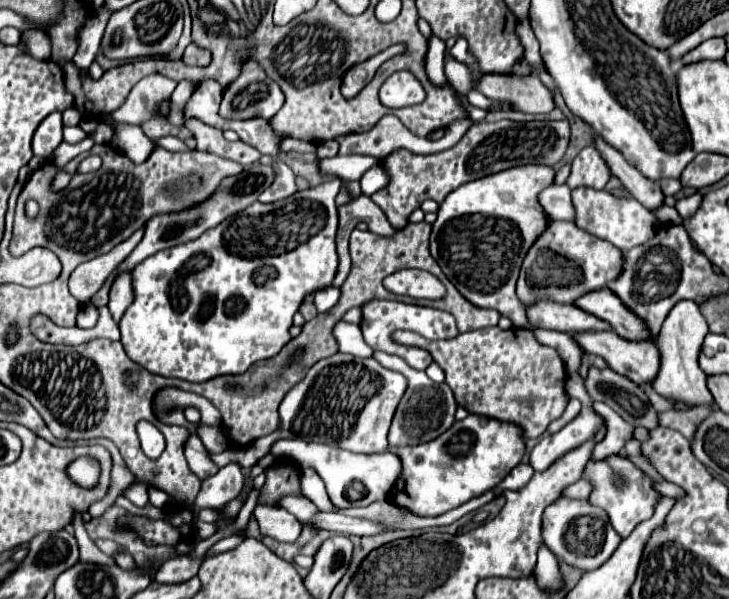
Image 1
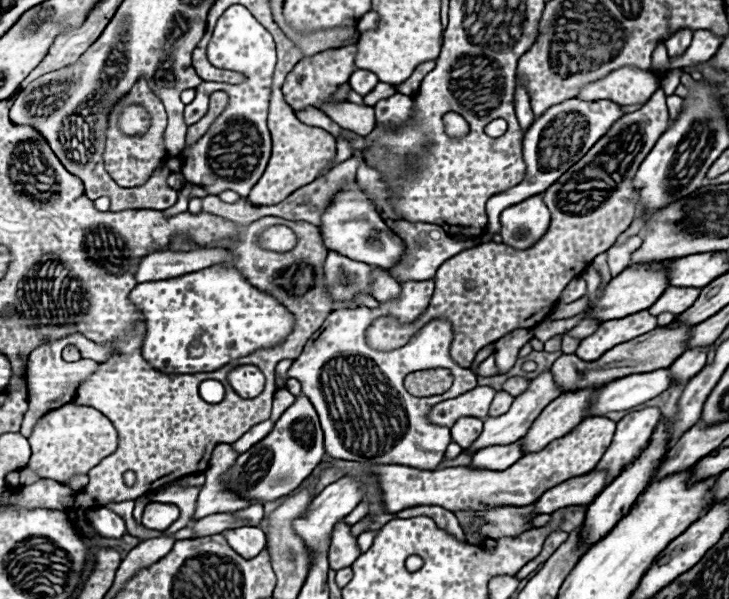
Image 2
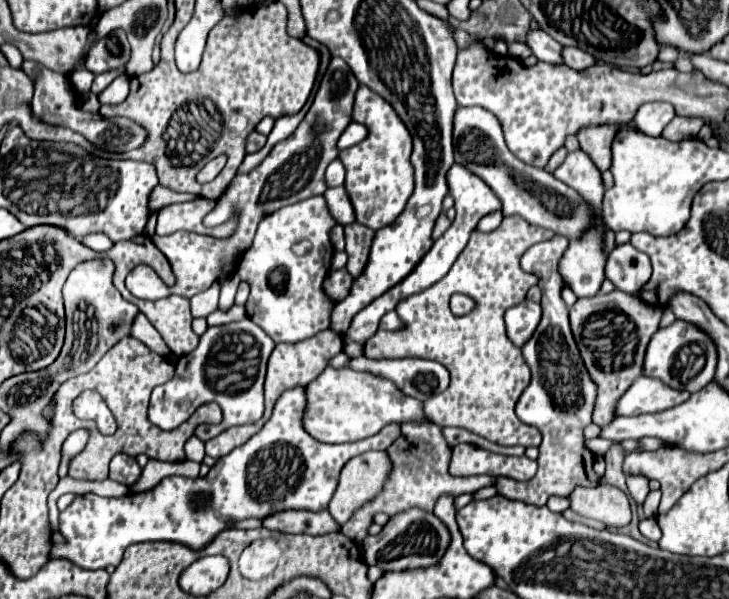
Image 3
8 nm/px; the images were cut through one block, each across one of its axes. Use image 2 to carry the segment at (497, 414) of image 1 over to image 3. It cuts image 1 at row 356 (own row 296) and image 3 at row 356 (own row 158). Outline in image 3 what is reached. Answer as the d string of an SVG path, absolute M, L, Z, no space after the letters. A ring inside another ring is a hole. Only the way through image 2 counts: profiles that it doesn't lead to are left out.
M614 290L610 294L596 294L592 298L580 298L570 308L570 328L582 362L598 386L598 398L594 402L592 422L606 426L614 418L614 406L618 398L632 386L632 382L642 374L642 360L652 334L658 330L662 310L648 306L632 294Z

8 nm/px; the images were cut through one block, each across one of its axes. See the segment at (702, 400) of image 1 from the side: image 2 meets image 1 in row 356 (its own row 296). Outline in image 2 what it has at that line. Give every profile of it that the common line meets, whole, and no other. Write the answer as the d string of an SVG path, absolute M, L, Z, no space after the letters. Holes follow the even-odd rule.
M668 286L666 292L652 304L652 308L648 312L652 316L658 316L662 312L682 314L684 310L688 310L694 304L698 294L700 294L700 288L676 288L676 286Z

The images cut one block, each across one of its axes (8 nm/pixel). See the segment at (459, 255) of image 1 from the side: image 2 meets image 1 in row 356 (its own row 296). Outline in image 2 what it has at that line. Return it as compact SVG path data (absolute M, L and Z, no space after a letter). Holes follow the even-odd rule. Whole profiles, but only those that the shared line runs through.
M574 278L574 280L564 288L564 292L562 292L562 296L560 296L558 302L570 304L570 302L582 298L584 294L586 294L586 282L584 282L582 278Z

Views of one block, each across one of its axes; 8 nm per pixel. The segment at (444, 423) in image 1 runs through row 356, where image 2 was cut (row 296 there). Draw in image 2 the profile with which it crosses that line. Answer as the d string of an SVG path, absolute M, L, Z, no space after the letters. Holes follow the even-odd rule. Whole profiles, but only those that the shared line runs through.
M376 270L376 272L372 274L372 280L374 280L374 284L372 284L372 288L374 288L374 298L376 298L378 302L388 302L388 300L396 300L396 298L398 298L400 284L398 284L394 278L390 278L386 272Z

